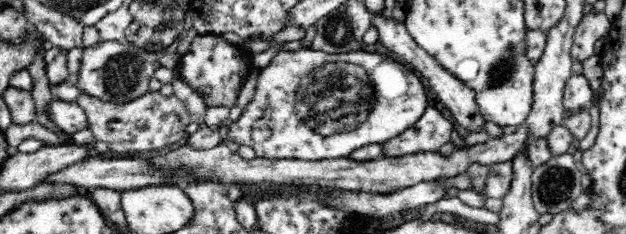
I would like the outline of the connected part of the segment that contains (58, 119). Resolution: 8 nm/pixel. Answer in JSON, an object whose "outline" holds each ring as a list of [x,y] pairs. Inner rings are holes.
{"outline":[[[57,97],[48,105],[48,116],[60,131],[74,134],[89,127],[89,119],[76,102],[61,101]]]}

